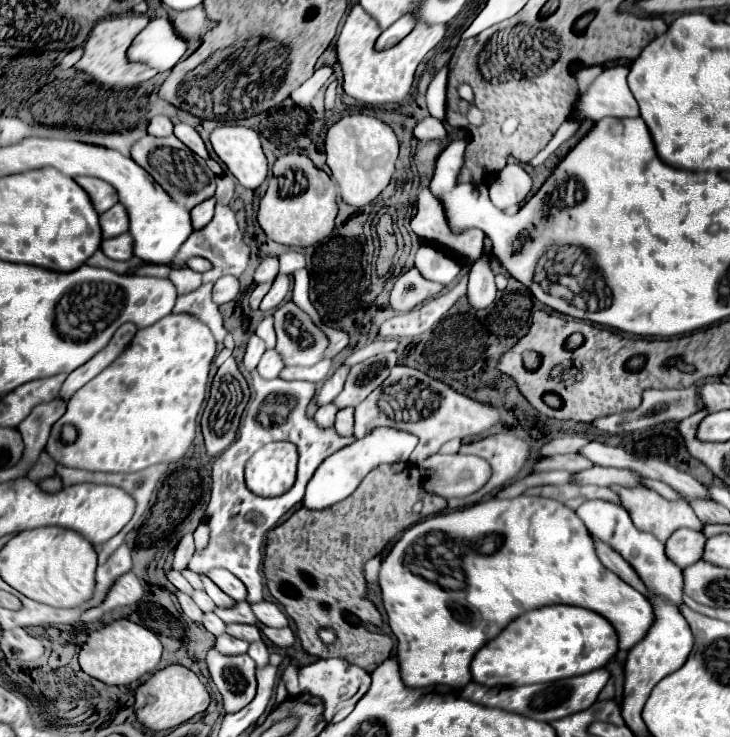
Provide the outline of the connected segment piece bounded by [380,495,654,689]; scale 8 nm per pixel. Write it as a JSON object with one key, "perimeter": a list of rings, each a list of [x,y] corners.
{"perimeter":[[[546,497],[488,499],[412,525],[382,561],[380,589],[392,633],[398,637],[396,655],[408,687],[448,685],[462,689],[470,683],[470,661],[476,651],[512,619],[544,605],[564,603],[596,611],[616,629],[622,651],[636,645],[654,621],[646,597],[600,563],[594,539],[580,517],[560,501]]]}

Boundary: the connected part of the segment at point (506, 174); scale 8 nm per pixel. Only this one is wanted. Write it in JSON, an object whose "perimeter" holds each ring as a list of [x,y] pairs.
{"perimeter":[[[506,165],[498,173],[498,181],[488,189],[490,201],[498,209],[516,207],[526,199],[526,195],[530,195],[530,185],[532,179],[530,175],[526,175],[526,171],[520,165]]]}

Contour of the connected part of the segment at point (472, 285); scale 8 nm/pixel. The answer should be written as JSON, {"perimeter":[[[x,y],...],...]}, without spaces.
{"perimeter":[[[490,255],[480,257],[472,269],[470,269],[470,277],[468,277],[468,289],[466,289],[466,297],[472,309],[486,309],[490,307],[490,303],[496,297],[496,285],[494,285],[494,273],[488,267]]]}

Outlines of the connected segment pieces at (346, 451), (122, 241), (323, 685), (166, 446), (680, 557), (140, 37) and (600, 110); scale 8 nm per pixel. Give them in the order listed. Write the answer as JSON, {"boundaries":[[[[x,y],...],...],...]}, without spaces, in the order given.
{"boundaries":[[[[374,429],[370,435],[366,435],[360,441],[350,443],[348,447],[336,451],[334,455],[330,455],[326,461],[322,461],[322,465],[316,469],[314,477],[308,481],[306,485],[306,493],[302,499],[302,507],[304,509],[326,509],[338,501],[344,501],[348,495],[354,493],[354,489],[360,485],[360,481],[378,465],[382,463],[408,463],[410,453],[414,451],[418,443],[418,437],[410,435],[410,433],[402,433],[398,429]]],[[[124,233],[124,235],[112,237],[112,239],[104,239],[100,249],[110,259],[128,261],[132,257],[132,237],[128,233]]],[[[318,659],[310,665],[300,667],[300,689],[304,693],[310,693],[324,703],[324,715],[326,721],[342,721],[360,701],[360,697],[366,693],[371,685],[371,676],[364,669],[350,665],[346,659]]],[[[170,313],[168,317],[162,317],[160,321],[156,321],[156,325],[150,325],[150,329],[140,329],[136,333],[136,337],[130,341],[128,349],[124,353],[120,353],[120,357],[116,357],[116,361],[104,369],[104,373],[96,375],[94,381],[88,381],[88,385],[82,385],[72,399],[68,401],[68,409],[66,413],[54,423],[50,439],[46,443],[46,451],[52,455],[52,459],[64,467],[76,467],[76,469],[86,469],[86,471],[108,471],[108,473],[134,473],[134,471],[142,471],[150,465],[162,463],[162,461],[180,461],[186,451],[190,449],[194,435],[196,435],[196,419],[198,413],[202,409],[204,403],[204,395],[206,395],[206,383],[208,383],[208,371],[210,371],[210,363],[216,357],[216,341],[210,333],[210,329],[194,315],[190,313]]],[[[678,529],[668,537],[664,551],[668,551],[668,559],[674,561],[676,565],[688,567],[696,561],[700,561],[700,555],[704,551],[704,541],[706,537],[700,531],[692,529]]],[[[166,17],[150,19],[148,25],[136,35],[132,47],[128,47],[128,61],[144,63],[158,73],[170,71],[184,55],[186,41],[178,37],[172,23]]],[[[616,65],[604,69],[588,87],[588,91],[580,97],[576,105],[574,117],[578,121],[592,119],[598,121],[602,117],[636,117],[638,103],[628,89],[626,83],[628,67]]]]}

